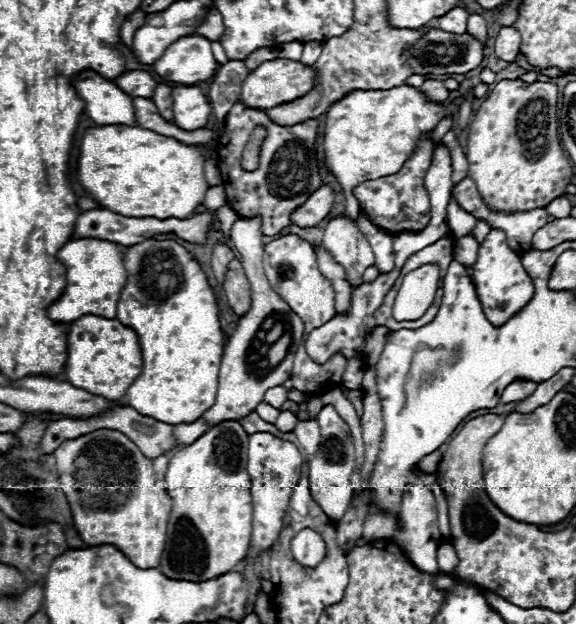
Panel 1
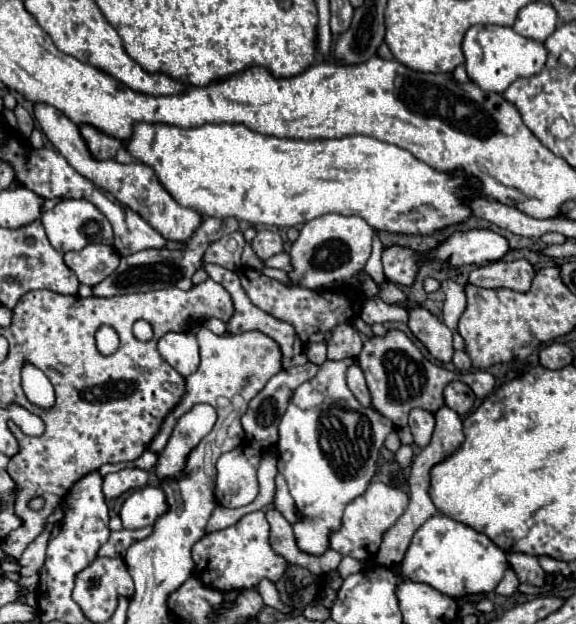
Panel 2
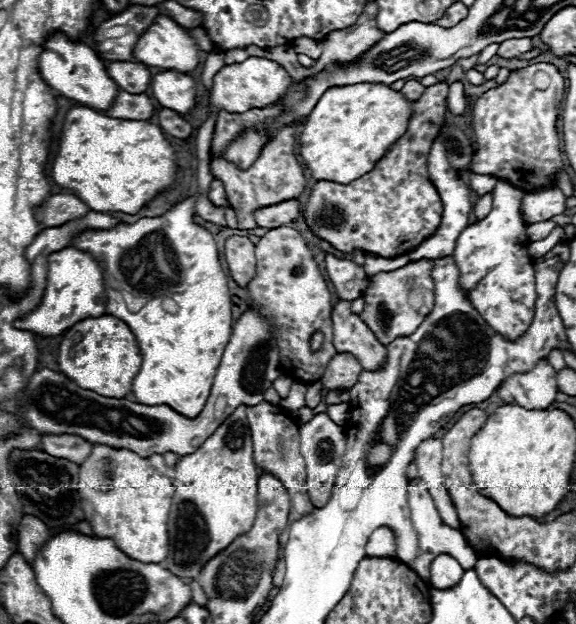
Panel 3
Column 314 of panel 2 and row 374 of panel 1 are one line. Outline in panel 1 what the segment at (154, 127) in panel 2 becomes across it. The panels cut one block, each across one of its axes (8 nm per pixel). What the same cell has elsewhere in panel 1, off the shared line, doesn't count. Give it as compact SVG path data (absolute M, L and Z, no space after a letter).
M148 238L128 246L124 268L128 272L124 292L130 296L120 298L116 318L138 334L144 360L140 376L126 392L128 406L166 424L190 424L212 408L218 390L224 334L214 290L200 262L170 238Z

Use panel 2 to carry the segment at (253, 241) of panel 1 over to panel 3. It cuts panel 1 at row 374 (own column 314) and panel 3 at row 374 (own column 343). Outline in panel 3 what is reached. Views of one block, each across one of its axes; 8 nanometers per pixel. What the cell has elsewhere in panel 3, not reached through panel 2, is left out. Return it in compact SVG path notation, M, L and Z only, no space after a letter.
M250 306L232 326L232 336L216 370L210 396L204 410L196 418L186 418L170 406L142 406L128 400L104 398L96 392L80 388L64 374L44 368L36 370L26 384L26 420L38 432L78 434L88 442L126 448L144 458L164 452L184 456L198 450L238 406L260 404L264 400L264 392L282 374L280 352L274 344L270 324Z

